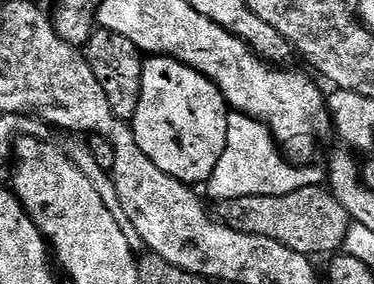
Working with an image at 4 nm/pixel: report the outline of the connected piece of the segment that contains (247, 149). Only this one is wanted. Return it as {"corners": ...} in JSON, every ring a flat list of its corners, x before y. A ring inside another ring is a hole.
{"corners":[[232,111,227,118,227,137,225,150,221,154,221,162,217,162,217,170,213,170,211,179,206,181,206,195,220,196,223,202,233,198,246,196,284,196,293,194,302,188,314,184,322,185,325,172,316,166,300,166,291,163,283,155,271,131,259,120,247,116,244,112]]}

